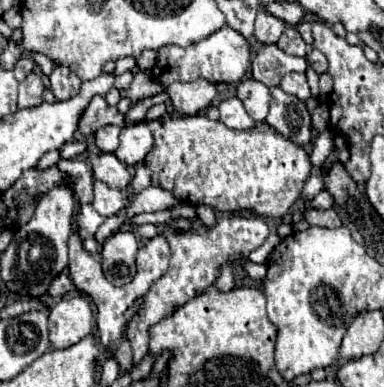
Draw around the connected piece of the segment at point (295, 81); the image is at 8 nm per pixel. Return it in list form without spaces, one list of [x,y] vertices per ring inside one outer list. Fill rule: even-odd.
[[[296,72],[286,74],[280,82],[280,88],[286,90],[288,94],[298,96],[302,102],[306,102],[310,98],[310,86],[306,82],[306,74],[296,74]]]

